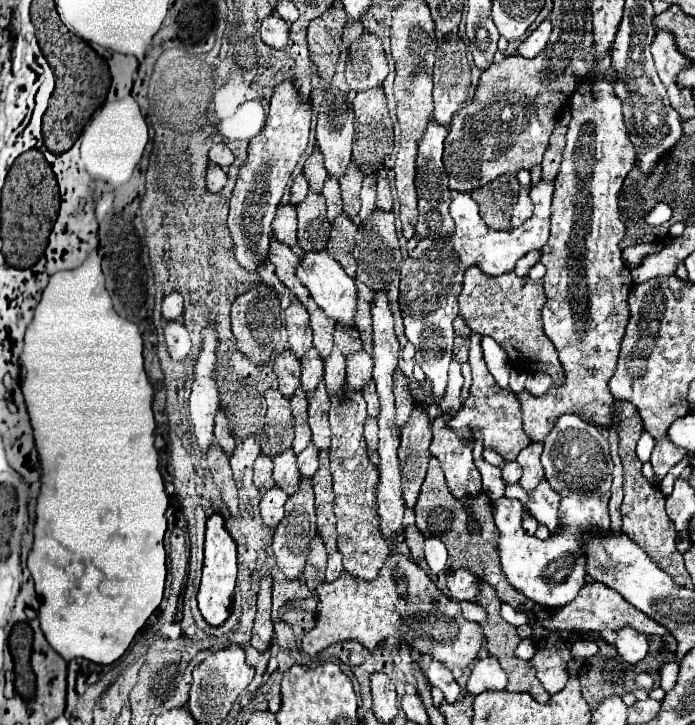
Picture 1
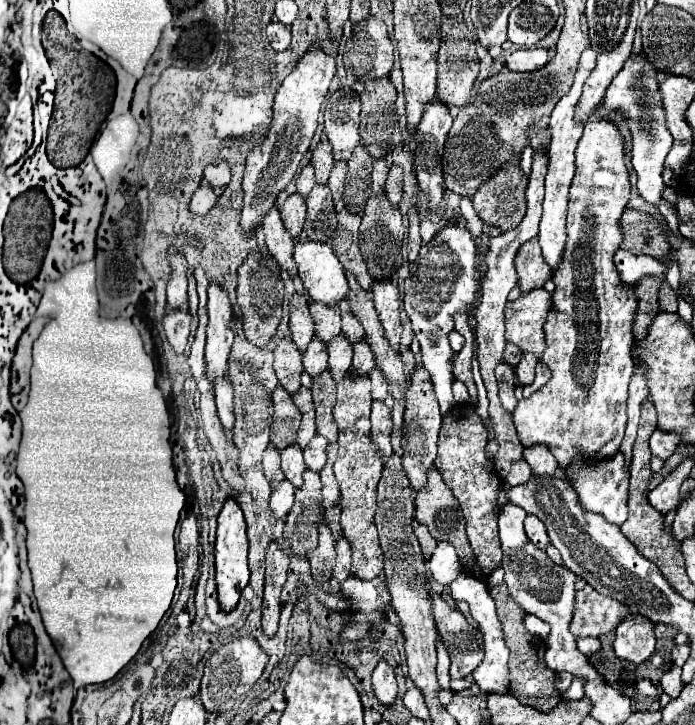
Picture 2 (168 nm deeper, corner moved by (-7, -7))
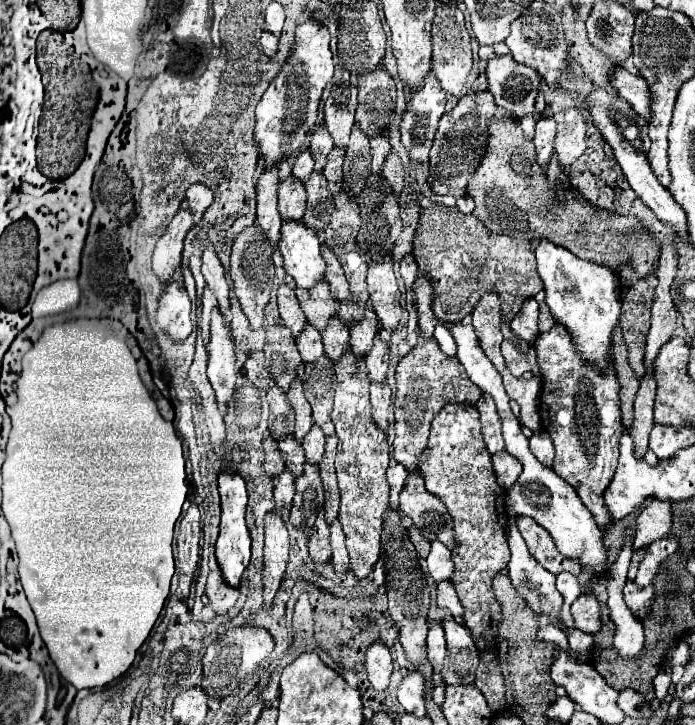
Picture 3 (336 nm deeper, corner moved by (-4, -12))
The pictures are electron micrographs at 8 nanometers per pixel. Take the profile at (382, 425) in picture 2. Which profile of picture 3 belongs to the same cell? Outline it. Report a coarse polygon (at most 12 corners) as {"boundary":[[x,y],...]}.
{"boundary":[[371,384],[373,420],[387,430],[391,390],[387,384]]}

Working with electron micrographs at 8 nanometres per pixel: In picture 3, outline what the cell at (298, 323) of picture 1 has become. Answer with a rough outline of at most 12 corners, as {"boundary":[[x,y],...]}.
{"boundary":[[283,284],[277,292],[279,314],[293,338],[303,334],[307,318],[295,290]]}

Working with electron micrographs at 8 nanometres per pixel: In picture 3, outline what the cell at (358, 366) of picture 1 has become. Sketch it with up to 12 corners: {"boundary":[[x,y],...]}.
{"boundary":[[365,310],[363,320],[351,328],[351,352],[365,358],[371,352],[377,316]]}

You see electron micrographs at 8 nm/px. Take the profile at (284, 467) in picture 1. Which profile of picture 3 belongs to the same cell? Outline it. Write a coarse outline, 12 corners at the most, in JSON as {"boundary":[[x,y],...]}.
{"boundary":[[293,436],[279,442],[293,478],[303,474],[305,452]]}

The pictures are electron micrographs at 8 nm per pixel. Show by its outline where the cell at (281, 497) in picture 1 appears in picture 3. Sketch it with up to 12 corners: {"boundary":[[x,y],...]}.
{"boundary":[[285,470],[275,484],[275,506],[291,504],[295,488],[293,476]]}

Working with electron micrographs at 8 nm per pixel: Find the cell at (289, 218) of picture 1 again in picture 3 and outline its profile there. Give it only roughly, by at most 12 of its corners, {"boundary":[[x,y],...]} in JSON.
{"boundary":[[287,178],[279,186],[279,214],[301,220],[305,186]]}

